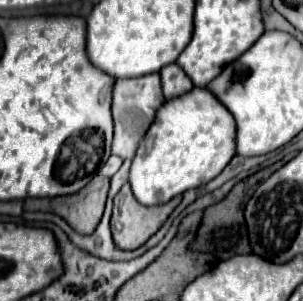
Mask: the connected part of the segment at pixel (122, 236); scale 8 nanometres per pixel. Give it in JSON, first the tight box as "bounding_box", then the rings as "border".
{"bounding_box":[110,183,182,249],"border":[[[126,183],[120,193],[114,197],[114,211],[110,219],[112,237],[120,249],[138,249],[144,245],[170,217],[182,197],[174,197],[172,201],[156,207],[146,207],[136,201],[130,185]]]}

